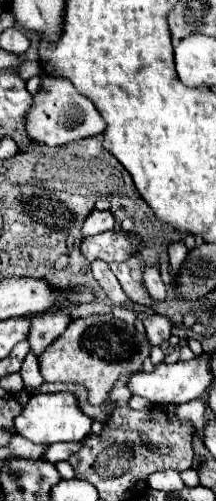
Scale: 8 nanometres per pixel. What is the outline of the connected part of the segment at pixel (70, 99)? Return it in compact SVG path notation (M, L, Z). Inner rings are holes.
M42 72L40 78L42 84L38 88L38 94L34 94L34 102L26 112L26 132L34 142L56 148L62 144L70 144L74 140L102 134L106 130L106 122L98 114L96 106L84 94L78 94L78 90L70 80L56 78L54 74L46 74L46 72Z

